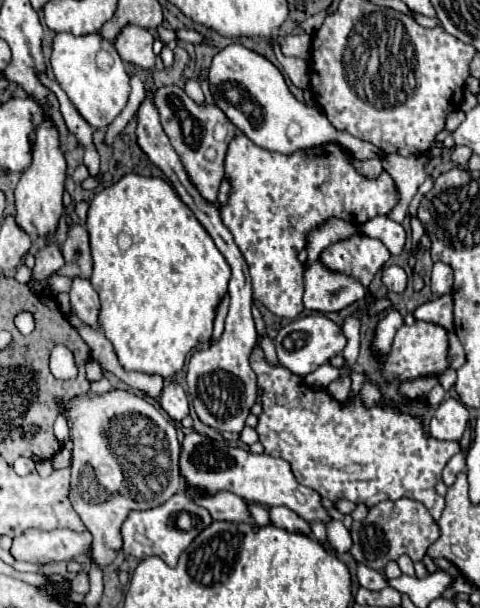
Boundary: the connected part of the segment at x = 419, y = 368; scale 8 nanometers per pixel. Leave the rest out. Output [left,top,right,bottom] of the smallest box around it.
[385,320,449,380]

